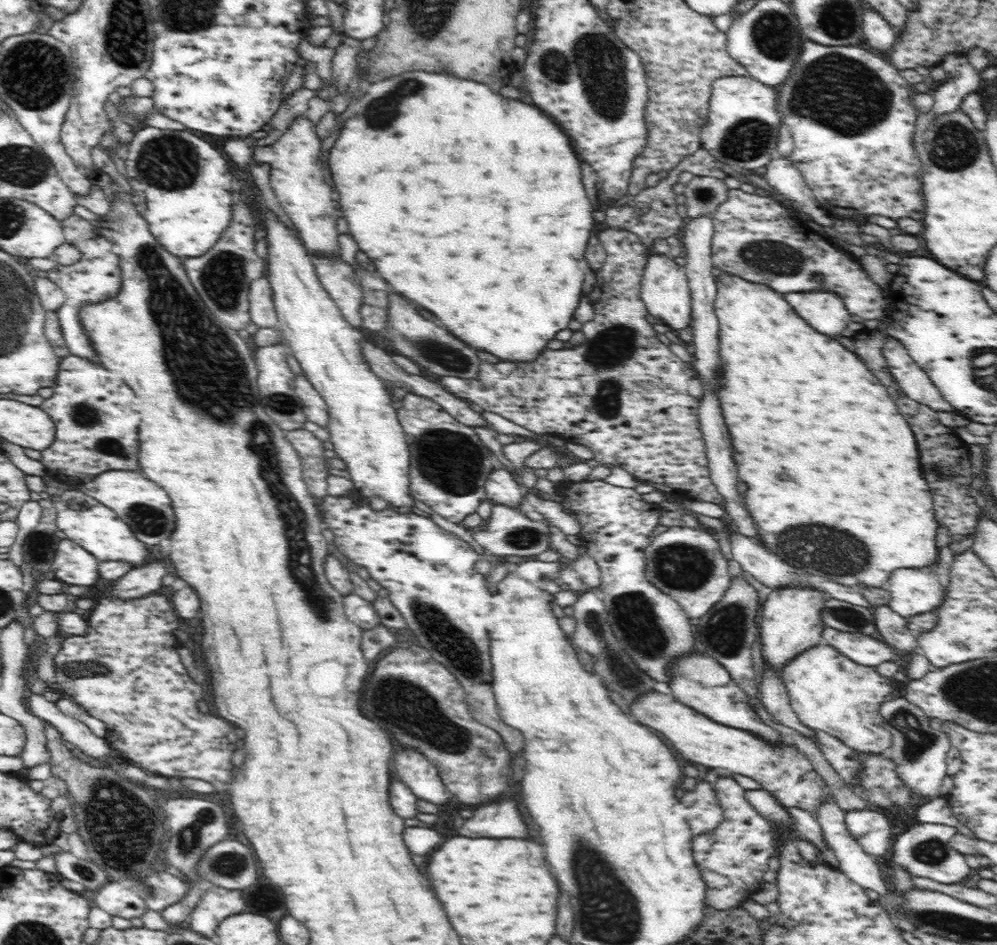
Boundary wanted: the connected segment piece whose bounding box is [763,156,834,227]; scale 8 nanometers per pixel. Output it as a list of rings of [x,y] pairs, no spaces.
[[[778,156],[768,162],[763,178],[778,194],[792,200],[796,205],[795,210],[804,211],[813,224],[817,222],[822,227],[834,224],[834,219],[812,196],[812,191],[804,184],[801,172],[788,157]]]

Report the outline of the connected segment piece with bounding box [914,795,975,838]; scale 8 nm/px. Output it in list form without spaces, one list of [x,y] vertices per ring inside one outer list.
[[[938,795],[916,808],[914,818],[920,823],[953,826],[957,830],[957,833],[964,834],[964,836],[968,836],[969,838],[975,838],[974,832],[970,828],[966,828],[952,814],[951,804],[948,803],[948,799],[944,795]]]

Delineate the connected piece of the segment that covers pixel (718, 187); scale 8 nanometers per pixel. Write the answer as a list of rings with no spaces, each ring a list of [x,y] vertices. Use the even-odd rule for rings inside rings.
[[[712,174],[694,176],[685,186],[687,219],[710,216],[718,210],[718,206],[728,198],[728,187]]]

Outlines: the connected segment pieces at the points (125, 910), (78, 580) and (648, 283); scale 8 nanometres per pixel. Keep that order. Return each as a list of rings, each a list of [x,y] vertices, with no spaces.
[[[111,881],[90,894],[92,904],[113,917],[140,918],[148,907],[124,882]]]
[[[62,538],[52,560],[56,579],[67,586],[92,586],[100,580],[99,560],[79,544]]]
[[[669,255],[647,256],[641,276],[641,299],[649,314],[662,320],[672,331],[682,330],[691,321],[691,294],[685,268],[678,265]]]

